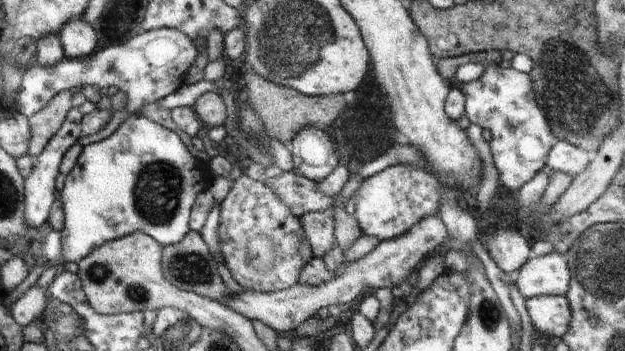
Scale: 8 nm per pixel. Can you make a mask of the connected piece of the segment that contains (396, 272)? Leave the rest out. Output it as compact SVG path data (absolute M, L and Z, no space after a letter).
M428 216L427 219L412 228L407 235L399 239L380 241L372 252L358 261L351 262L345 266L345 270L337 278L328 280L320 286L306 286L301 283L290 289L269 291L268 293L263 291L243 292L237 289L236 294L231 294L231 298L222 303L250 321L260 320L272 327L276 333L285 334L296 329L321 308L354 302L359 295L363 294L365 288L371 288L373 292L379 288L392 288L393 285L406 288L405 280L418 268L418 264L422 262L424 256L430 250L436 250L447 236L447 229L439 216Z

